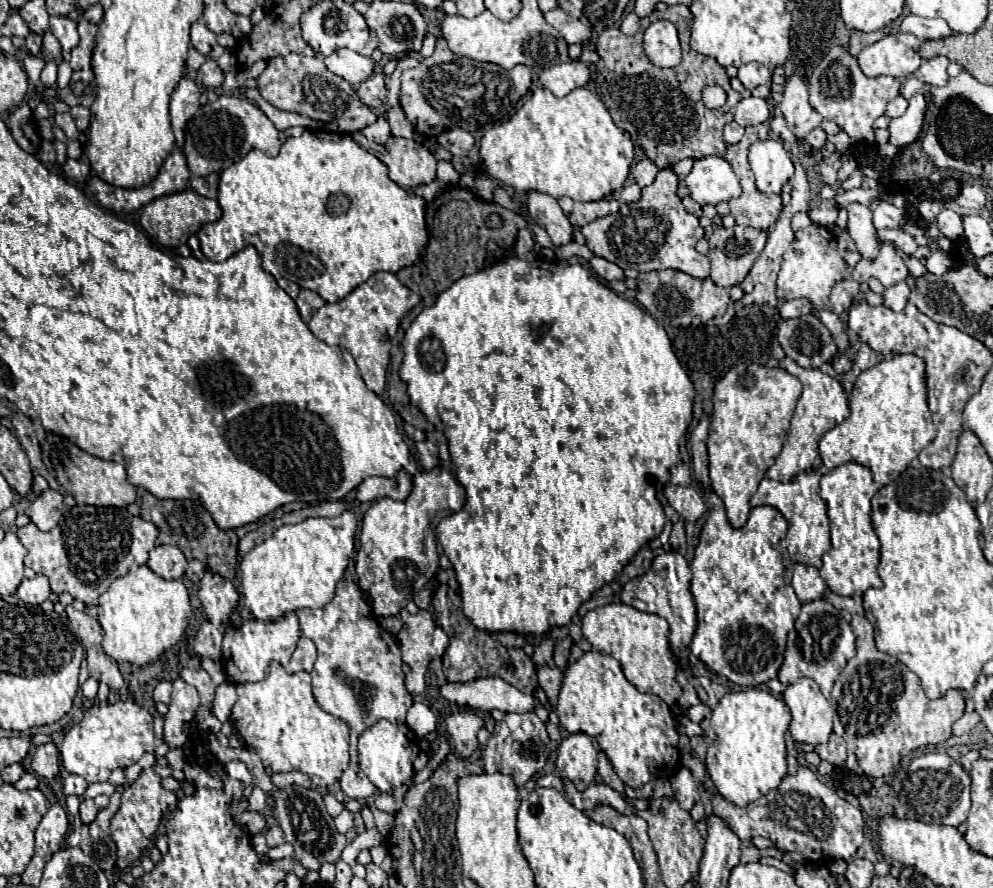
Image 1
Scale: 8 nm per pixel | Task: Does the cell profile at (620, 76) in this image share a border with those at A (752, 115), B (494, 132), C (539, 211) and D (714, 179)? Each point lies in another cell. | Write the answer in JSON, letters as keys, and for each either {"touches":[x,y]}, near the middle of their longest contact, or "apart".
{"A":{"touches":[735,108]},"B":{"touches":[612,119]},"C":"apart","D":{"touches":[709,155]}}

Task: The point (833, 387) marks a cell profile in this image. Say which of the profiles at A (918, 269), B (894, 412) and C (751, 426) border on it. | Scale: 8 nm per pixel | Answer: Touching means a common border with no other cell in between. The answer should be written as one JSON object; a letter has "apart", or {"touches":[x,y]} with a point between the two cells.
{"A":"apart","B":{"touches":[831,428]},"C":{"touches":[791,416]}}

